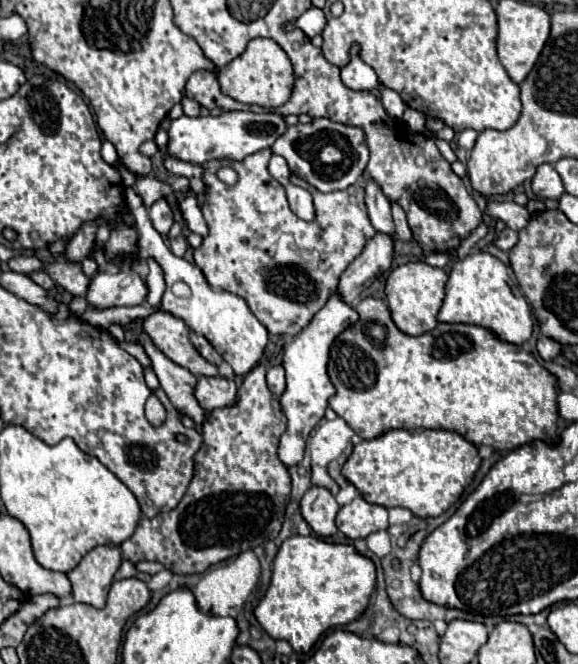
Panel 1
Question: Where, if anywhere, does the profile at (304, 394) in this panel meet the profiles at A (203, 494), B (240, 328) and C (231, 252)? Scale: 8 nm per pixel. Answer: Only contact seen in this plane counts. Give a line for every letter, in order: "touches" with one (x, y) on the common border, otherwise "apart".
A: touches (281, 434)
B: apart
C: touches (313, 316)

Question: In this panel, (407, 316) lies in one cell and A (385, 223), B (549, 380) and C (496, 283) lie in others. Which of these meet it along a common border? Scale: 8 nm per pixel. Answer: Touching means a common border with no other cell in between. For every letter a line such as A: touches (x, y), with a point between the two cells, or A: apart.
A: apart
B: touches (399, 328)
C: touches (443, 299)

